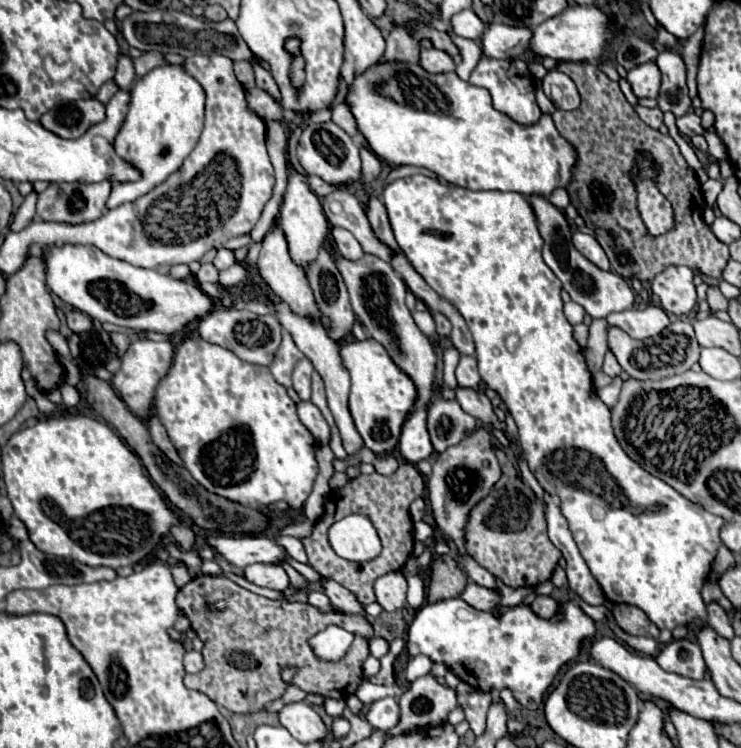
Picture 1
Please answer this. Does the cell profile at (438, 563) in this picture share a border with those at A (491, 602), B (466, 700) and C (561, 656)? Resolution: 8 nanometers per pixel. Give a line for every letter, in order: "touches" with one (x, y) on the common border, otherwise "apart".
A: touches (465, 588)
B: apart
C: touches (442, 599)

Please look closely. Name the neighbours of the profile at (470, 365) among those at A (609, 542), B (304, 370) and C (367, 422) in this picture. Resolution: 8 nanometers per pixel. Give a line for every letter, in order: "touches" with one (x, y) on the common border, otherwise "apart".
A: touches (478, 370)
B: apart
C: apart

